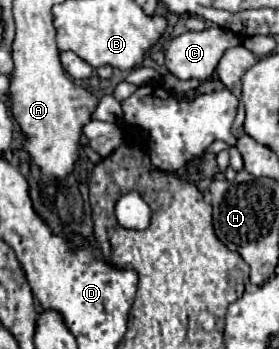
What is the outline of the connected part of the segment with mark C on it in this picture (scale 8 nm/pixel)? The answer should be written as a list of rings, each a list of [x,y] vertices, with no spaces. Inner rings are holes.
[[[206,27],[204,31],[186,31],[170,41],[170,45],[166,49],[166,67],[170,73],[174,73],[180,79],[206,81],[206,79],[210,79],[210,75],[216,69],[224,51],[230,47],[236,47],[240,43],[242,43],[242,39],[224,27]]]

